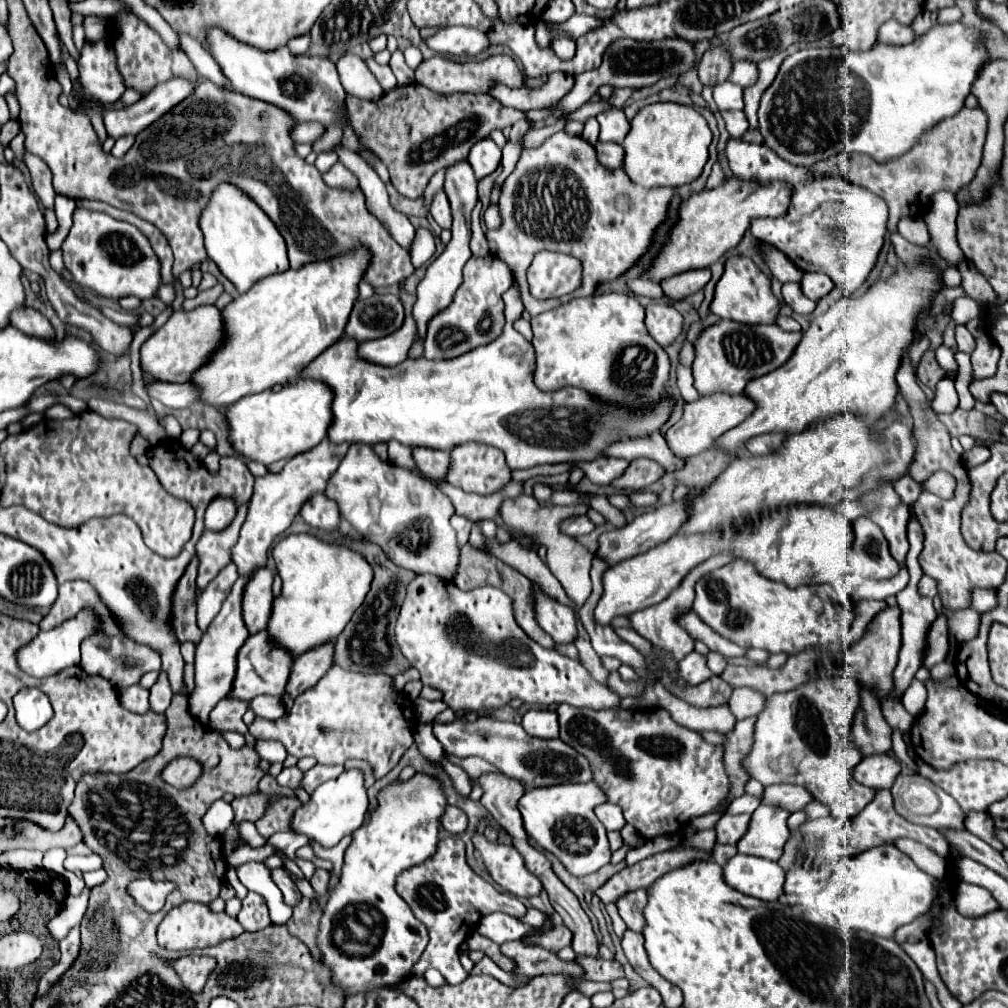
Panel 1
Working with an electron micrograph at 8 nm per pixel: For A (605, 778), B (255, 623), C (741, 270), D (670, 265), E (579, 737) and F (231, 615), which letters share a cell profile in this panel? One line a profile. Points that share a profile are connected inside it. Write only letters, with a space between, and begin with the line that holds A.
A E
B
C
D
F

